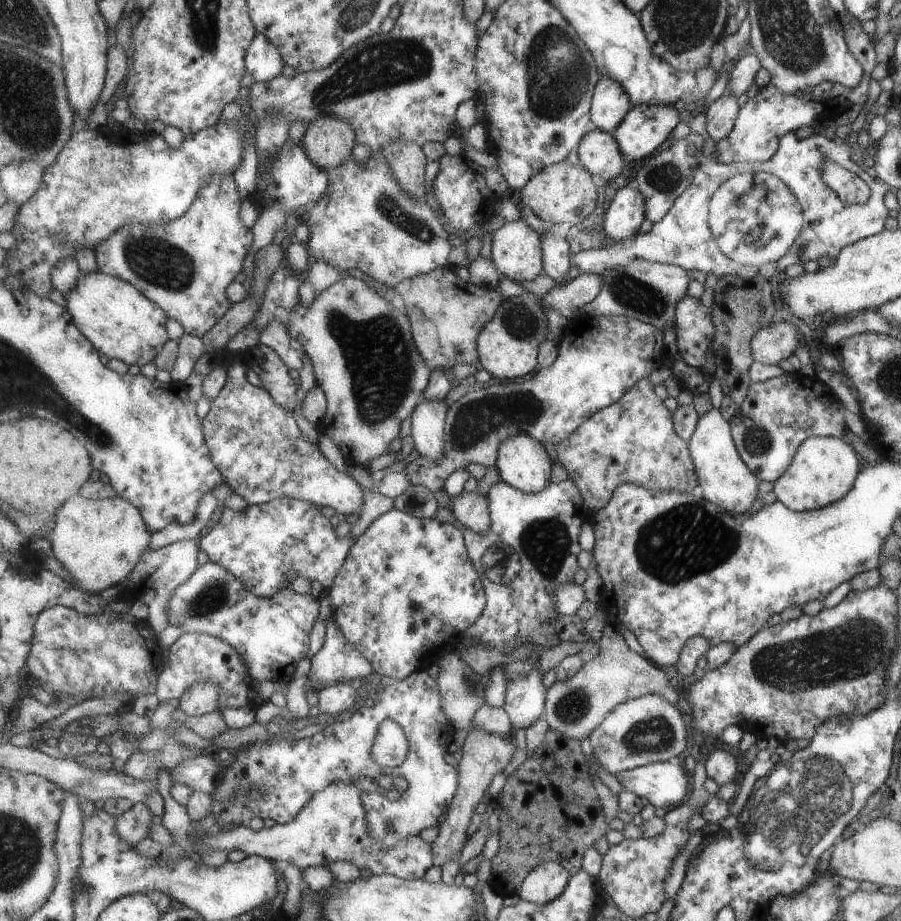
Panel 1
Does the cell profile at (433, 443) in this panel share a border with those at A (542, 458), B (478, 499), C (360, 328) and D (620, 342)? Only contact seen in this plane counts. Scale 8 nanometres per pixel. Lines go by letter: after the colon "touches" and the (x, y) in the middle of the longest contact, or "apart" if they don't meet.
A: apart
B: apart
C: touches (416, 405)
D: touches (445, 440)

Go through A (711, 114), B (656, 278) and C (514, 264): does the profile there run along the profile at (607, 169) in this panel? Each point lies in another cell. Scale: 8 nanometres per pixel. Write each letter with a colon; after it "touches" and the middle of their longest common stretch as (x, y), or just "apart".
A: apart
B: apart
C: apart

